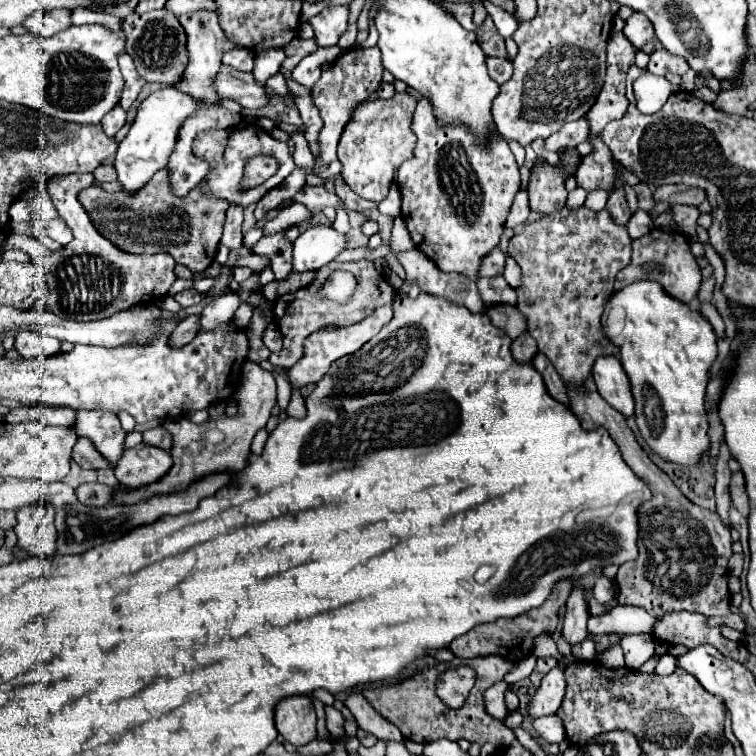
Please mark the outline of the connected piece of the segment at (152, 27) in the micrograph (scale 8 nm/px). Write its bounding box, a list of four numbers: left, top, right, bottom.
[122,8,188,86]

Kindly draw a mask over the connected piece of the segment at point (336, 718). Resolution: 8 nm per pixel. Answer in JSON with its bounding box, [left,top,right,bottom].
[326,706,344,736]

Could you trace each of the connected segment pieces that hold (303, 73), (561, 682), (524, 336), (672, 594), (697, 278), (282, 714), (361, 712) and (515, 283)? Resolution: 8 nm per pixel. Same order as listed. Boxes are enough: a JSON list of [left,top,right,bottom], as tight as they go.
[[292,46,348,88],[528,668,566,718],[512,332,538,362],[568,376,732,616],[614,228,702,304],[276,696,316,748],[346,694,404,742],[502,256,520,288]]

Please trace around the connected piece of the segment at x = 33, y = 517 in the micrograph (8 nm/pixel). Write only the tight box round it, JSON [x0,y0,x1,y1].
[14,504,56,558]

